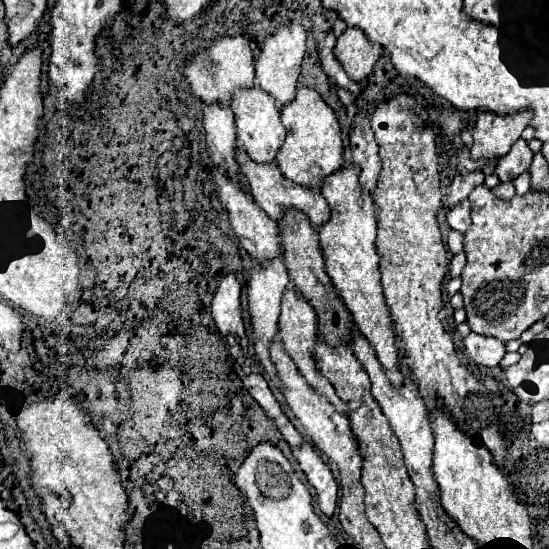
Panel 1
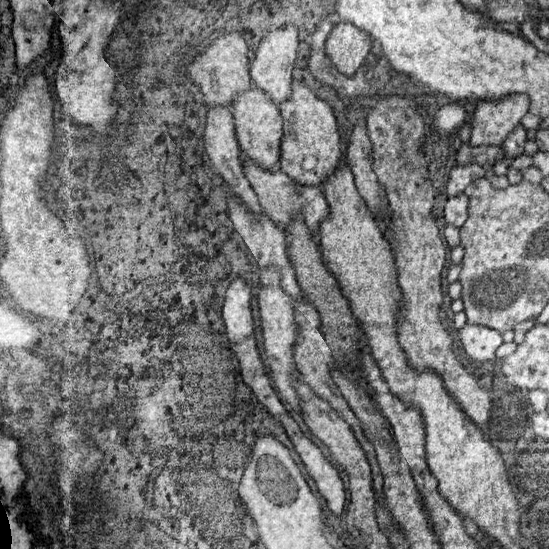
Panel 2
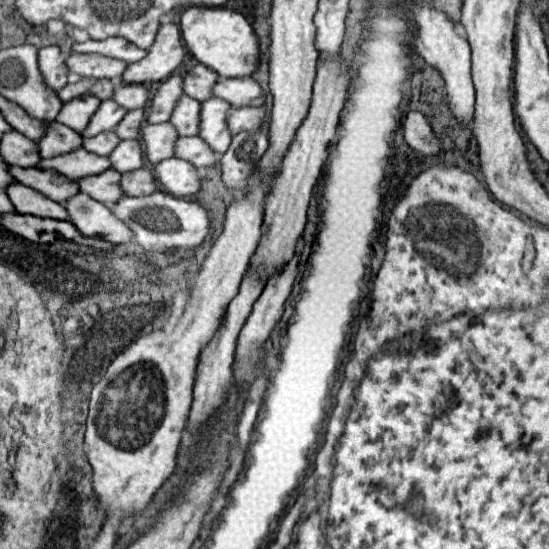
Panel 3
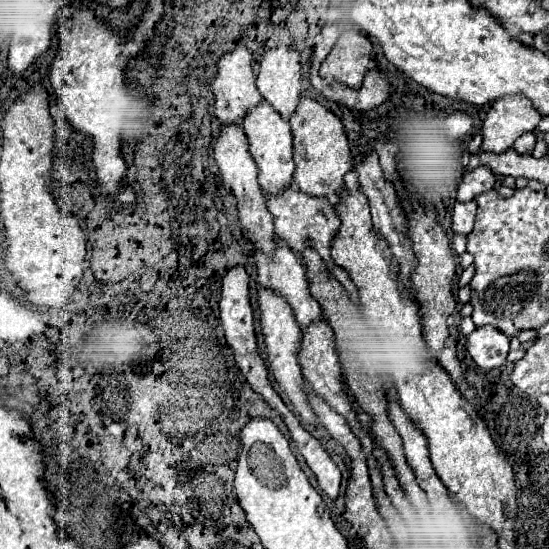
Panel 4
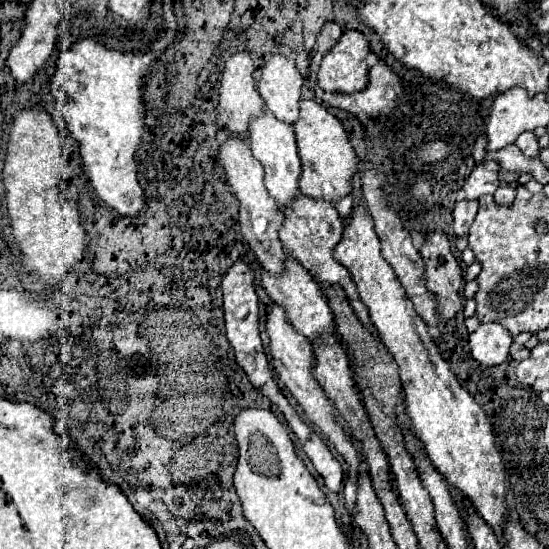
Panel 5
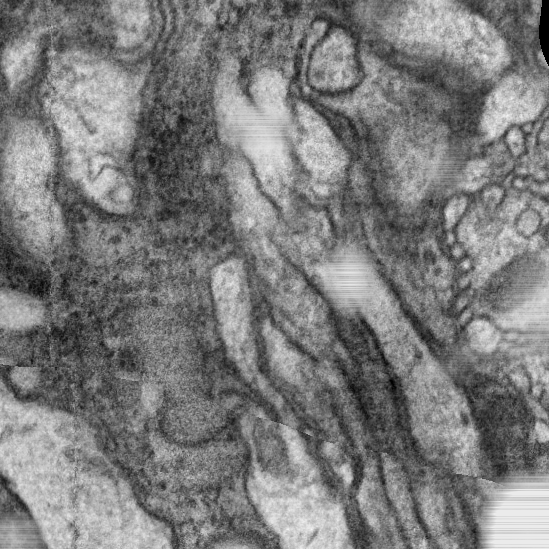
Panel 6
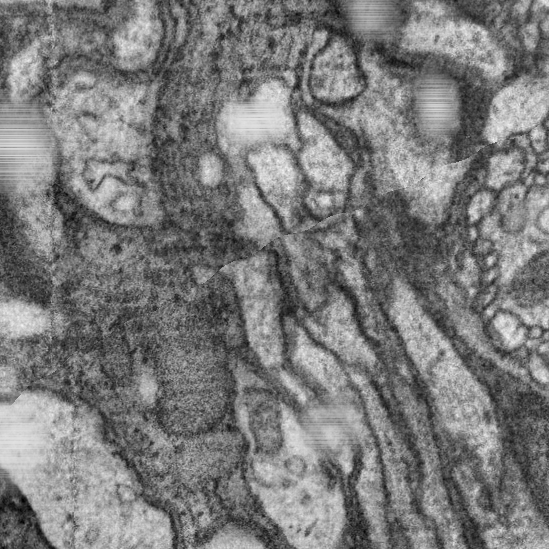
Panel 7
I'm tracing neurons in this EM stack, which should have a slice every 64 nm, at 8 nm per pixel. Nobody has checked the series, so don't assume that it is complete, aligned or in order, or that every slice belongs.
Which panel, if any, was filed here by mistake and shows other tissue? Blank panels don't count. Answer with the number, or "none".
3

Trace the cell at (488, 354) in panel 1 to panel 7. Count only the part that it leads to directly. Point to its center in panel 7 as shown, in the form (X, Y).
(513, 334)

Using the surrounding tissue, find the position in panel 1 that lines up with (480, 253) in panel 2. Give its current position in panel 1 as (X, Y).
(486, 261)

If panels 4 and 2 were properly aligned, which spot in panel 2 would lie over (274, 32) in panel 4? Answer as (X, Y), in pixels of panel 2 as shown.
(268, 24)

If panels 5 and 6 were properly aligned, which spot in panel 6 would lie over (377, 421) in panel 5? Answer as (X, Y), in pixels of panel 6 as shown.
(365, 418)

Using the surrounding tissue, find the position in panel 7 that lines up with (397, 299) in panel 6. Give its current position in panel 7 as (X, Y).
(420, 296)

